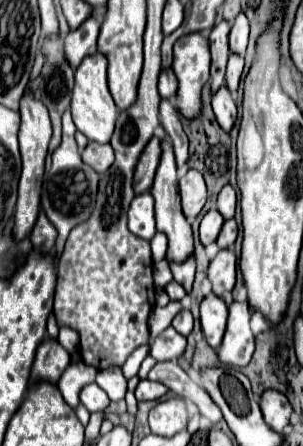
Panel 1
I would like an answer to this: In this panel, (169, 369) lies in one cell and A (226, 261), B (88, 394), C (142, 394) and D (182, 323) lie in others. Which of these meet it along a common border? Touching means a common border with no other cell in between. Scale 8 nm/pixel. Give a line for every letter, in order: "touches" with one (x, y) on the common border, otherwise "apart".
A: apart
B: apart
C: touches (161, 383)
D: apart

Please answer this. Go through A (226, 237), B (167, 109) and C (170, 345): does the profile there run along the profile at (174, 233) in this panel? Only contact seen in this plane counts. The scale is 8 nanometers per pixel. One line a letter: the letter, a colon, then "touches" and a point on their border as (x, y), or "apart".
A: apart
B: touches (173, 148)
C: apart

